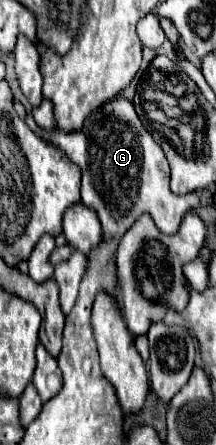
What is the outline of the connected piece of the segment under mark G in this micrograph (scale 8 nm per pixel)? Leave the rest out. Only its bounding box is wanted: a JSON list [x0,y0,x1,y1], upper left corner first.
[26,98,200,238]

